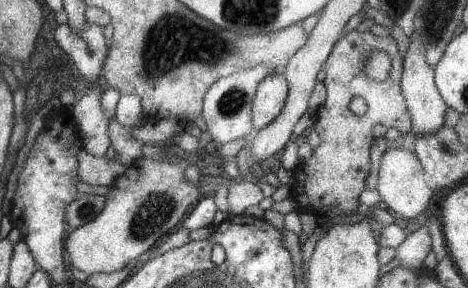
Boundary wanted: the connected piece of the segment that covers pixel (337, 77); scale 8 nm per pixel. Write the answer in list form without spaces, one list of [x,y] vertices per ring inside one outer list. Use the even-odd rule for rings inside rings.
[[[352,30],[341,35],[334,43],[328,58],[324,61],[325,100],[314,111],[313,128],[320,138],[320,143],[312,151],[308,160],[296,164],[293,171],[293,181],[290,188],[290,198],[301,210],[313,214],[330,210],[330,206],[338,208],[338,212],[345,215],[357,208],[358,196],[364,187],[364,180],[370,169],[370,145],[373,137],[370,132],[382,118],[404,118],[404,132],[412,128],[410,114],[406,108],[404,96],[400,90],[403,71],[403,56],[398,50],[396,42],[390,36],[377,37],[369,31],[358,32]],[[382,50],[390,56],[390,74],[382,82],[368,80],[362,66],[370,52]],[[352,98],[363,98],[366,102],[366,112],[356,116],[348,110],[348,103]]]

